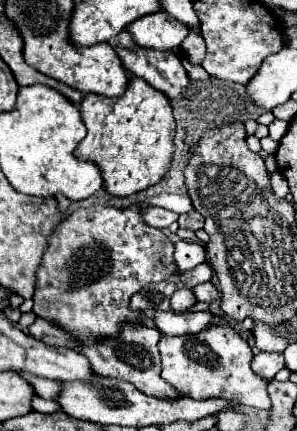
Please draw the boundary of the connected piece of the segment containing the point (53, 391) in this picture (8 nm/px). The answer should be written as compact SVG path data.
M20 372L22 378L32 384L34 392L40 396L40 398L48 398L48 400L54 400L56 394L60 392L60 384L58 382L52 382L52 380L46 380L46 378L36 378L36 376L30 376L28 372Z

